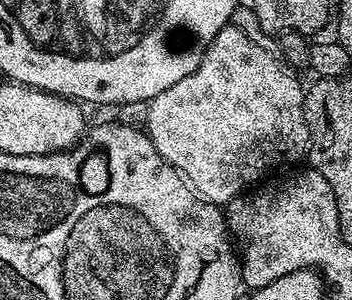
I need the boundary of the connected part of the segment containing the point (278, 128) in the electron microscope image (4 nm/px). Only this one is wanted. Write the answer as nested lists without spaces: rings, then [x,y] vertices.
[[[237,24],[227,25],[215,40],[211,40],[199,68],[195,68],[191,76],[183,76],[179,84],[171,84],[171,88],[159,92],[159,96],[147,103],[149,111],[143,126],[159,156],[182,174],[199,197],[216,206],[224,207],[233,198],[256,187],[266,176],[292,167],[297,164],[292,162],[306,157],[309,148],[309,129],[305,123],[306,91],[297,83],[298,75],[274,58],[259,43],[252,42]]]

